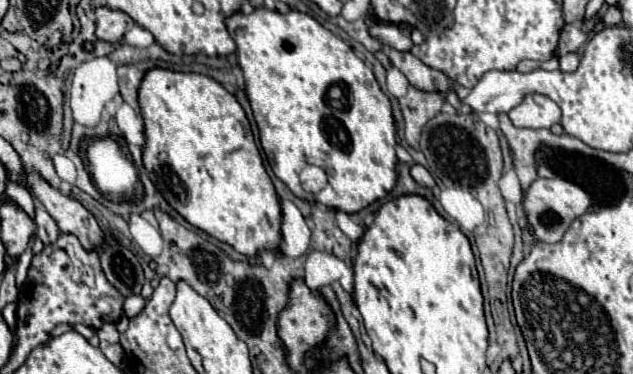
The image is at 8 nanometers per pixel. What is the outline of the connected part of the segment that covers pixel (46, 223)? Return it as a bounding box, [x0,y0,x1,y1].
[34,205,60,245]

